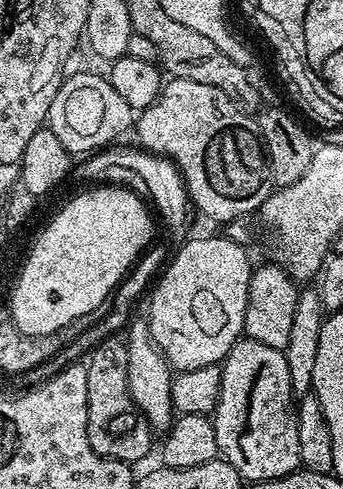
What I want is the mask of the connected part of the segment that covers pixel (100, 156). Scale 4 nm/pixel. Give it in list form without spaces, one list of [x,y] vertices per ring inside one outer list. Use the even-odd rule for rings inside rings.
[[[115,144],[104,147],[95,153],[88,155],[81,162],[72,167],[72,179],[79,180],[81,184],[100,184],[100,185],[122,185],[128,183],[129,176],[137,174],[138,178],[147,188],[151,196],[150,203],[163,220],[170,236],[175,240],[174,243],[180,244],[186,241],[189,230],[189,210],[191,211],[191,199],[185,186],[185,180],[181,171],[174,164],[172,159],[165,158],[159,154],[153,154],[142,147],[134,146],[129,148]]]

